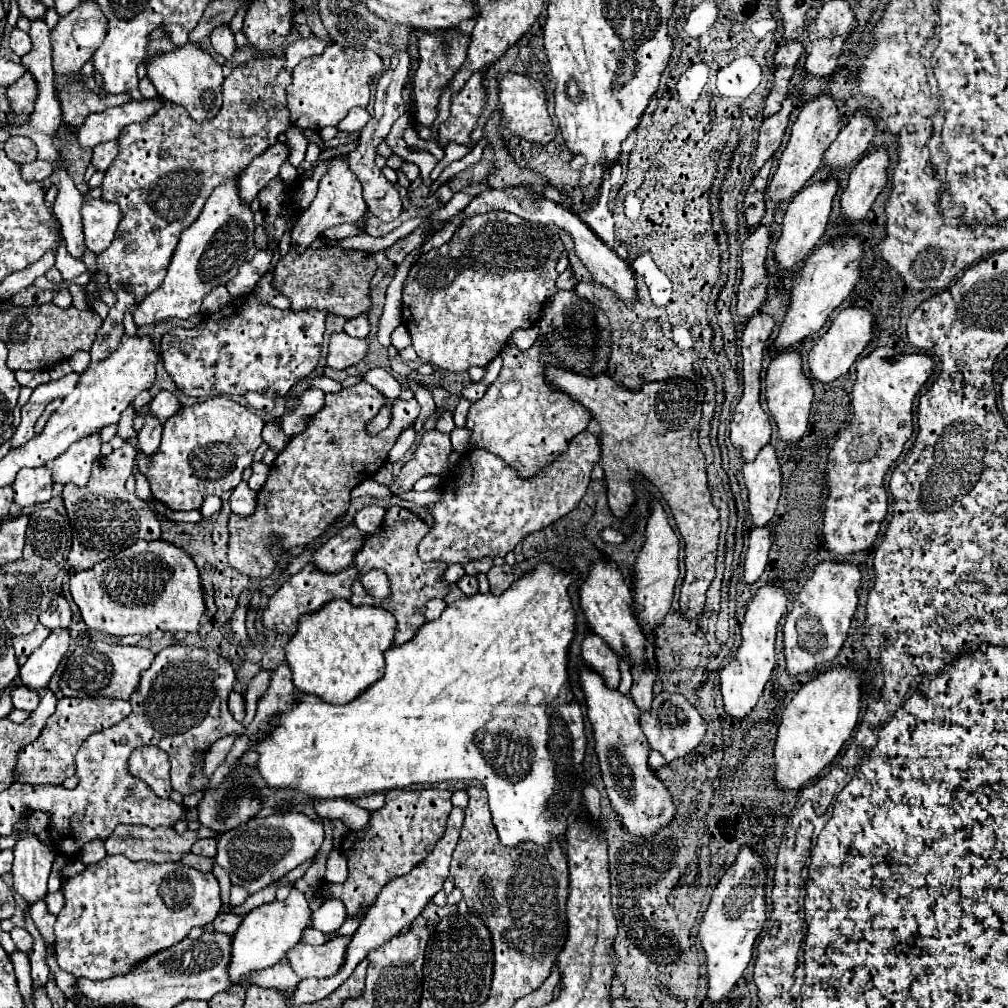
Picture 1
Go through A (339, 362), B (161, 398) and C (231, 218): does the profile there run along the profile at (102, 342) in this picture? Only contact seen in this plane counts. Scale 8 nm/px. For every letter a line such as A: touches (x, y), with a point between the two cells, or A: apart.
A: apart
B: apart
C: touches (179, 238)

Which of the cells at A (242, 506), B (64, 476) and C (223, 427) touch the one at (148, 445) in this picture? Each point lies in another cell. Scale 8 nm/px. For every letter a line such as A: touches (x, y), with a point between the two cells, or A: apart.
A: apart
B: apart
C: touches (158, 445)

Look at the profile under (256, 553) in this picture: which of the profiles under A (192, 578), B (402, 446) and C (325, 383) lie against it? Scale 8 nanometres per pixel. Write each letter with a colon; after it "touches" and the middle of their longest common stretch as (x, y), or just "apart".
A: apart
B: touches (396, 440)
C: touches (333, 391)

